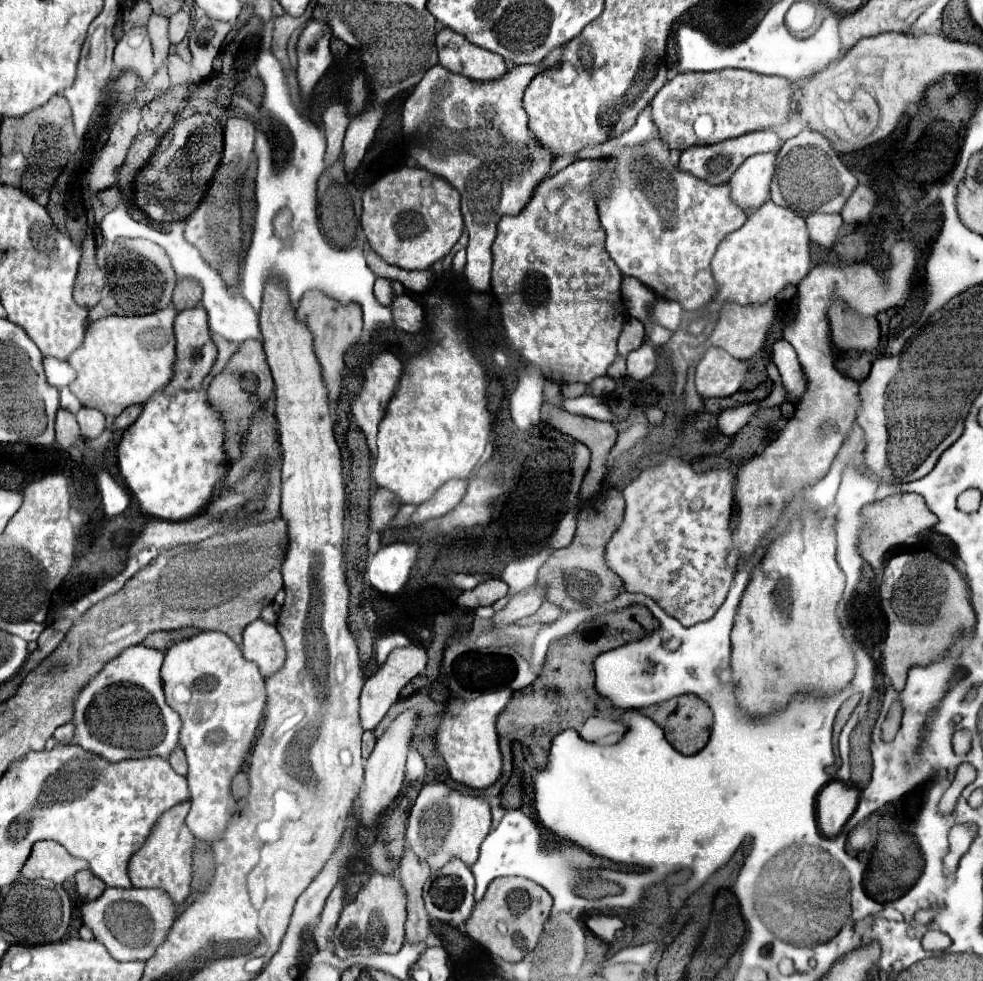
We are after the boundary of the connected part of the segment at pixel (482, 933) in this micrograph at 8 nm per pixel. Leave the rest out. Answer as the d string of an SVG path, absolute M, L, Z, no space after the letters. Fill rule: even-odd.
M498 878L490 884L486 896L474 906L472 916L466 922L466 932L494 956L508 962L520 962L536 948L544 922L550 916L550 908L552 896L540 884L524 878Z

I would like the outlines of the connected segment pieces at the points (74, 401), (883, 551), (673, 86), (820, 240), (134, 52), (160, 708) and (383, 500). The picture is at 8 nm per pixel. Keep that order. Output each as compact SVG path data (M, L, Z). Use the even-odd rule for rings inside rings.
M62 388L62 390L60 390L60 404L62 404L64 410L70 410L72 414L76 414L76 412L82 408L80 400L78 400L68 388Z
M894 494L894 496L886 496L880 502L868 504L864 508L864 516L868 520L868 528L862 536L862 558L874 568L880 570L886 562L886 554L896 548L896 546L904 546L912 536L930 530L936 526L938 518L928 510L926 502L922 500L922 496L918 494Z
M750 70L686 72L670 80L652 100L652 118L672 150L686 150L694 144L716 144L754 130L768 130L786 124L794 114L794 84L780 76L762 76Z
M810 214L806 216L806 224L810 230L812 242L820 244L822 248L832 246L832 238L836 238L840 230L840 216L836 214Z
M144 26L130 28L114 52L116 72L134 70L144 82L152 78L152 44Z
M142 644L130 646L108 660L74 700L74 744L110 762L152 756L168 760L170 752L178 746L182 720L178 712L166 704L160 676L162 660L164 652Z
M378 488L370 500L370 526L376 532L382 532L390 526L398 510L402 508L402 500L394 496L394 492L386 488Z

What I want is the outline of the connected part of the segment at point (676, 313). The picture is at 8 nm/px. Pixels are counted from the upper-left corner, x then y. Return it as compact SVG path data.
M658 300L658 304L654 308L656 308L654 314L652 314L654 322L662 324L664 328L668 328L672 332L676 332L680 328L682 318L684 318L686 312L678 302L674 302L674 300Z

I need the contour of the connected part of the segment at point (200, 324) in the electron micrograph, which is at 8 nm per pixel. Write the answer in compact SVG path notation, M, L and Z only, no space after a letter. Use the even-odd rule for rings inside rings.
M194 306L194 308L186 308L182 312L178 312L176 320L174 320L174 332L176 332L176 366L174 366L174 378L172 382L164 388L166 394L174 394L178 390L198 390L202 388L202 380L204 376L212 370L218 350L214 340L210 338L210 330L208 330L208 316L206 310L202 306Z

